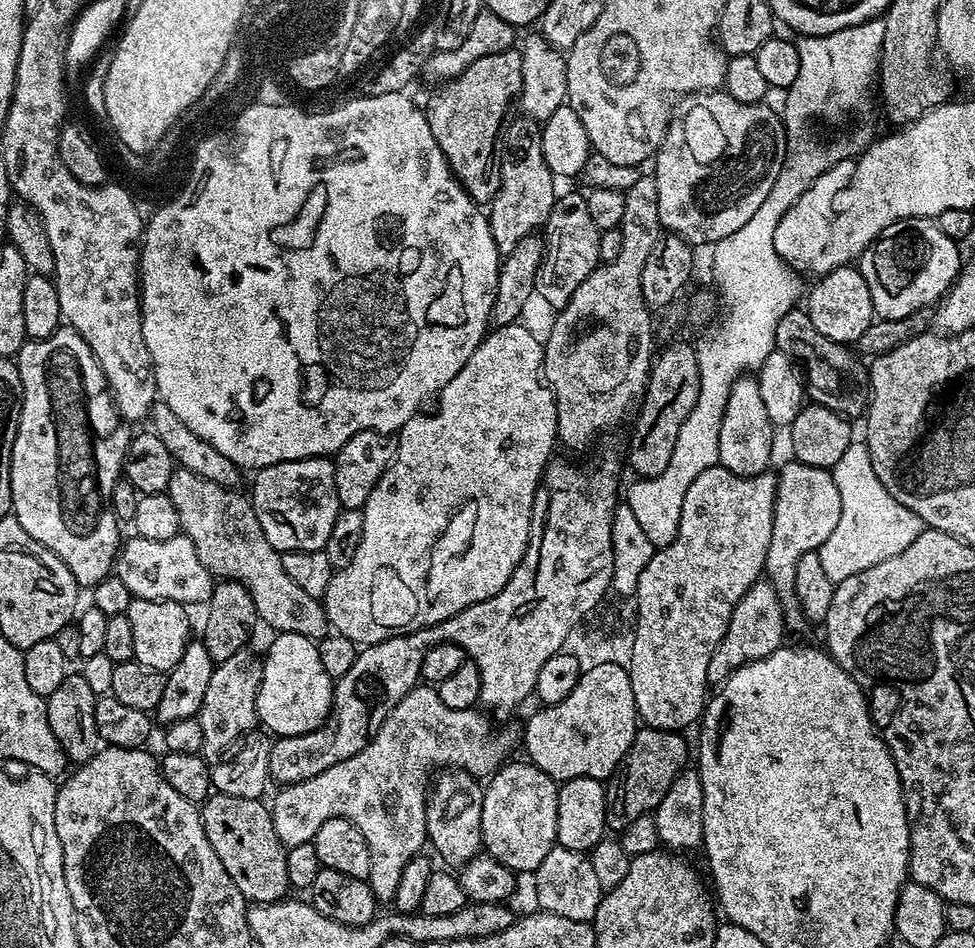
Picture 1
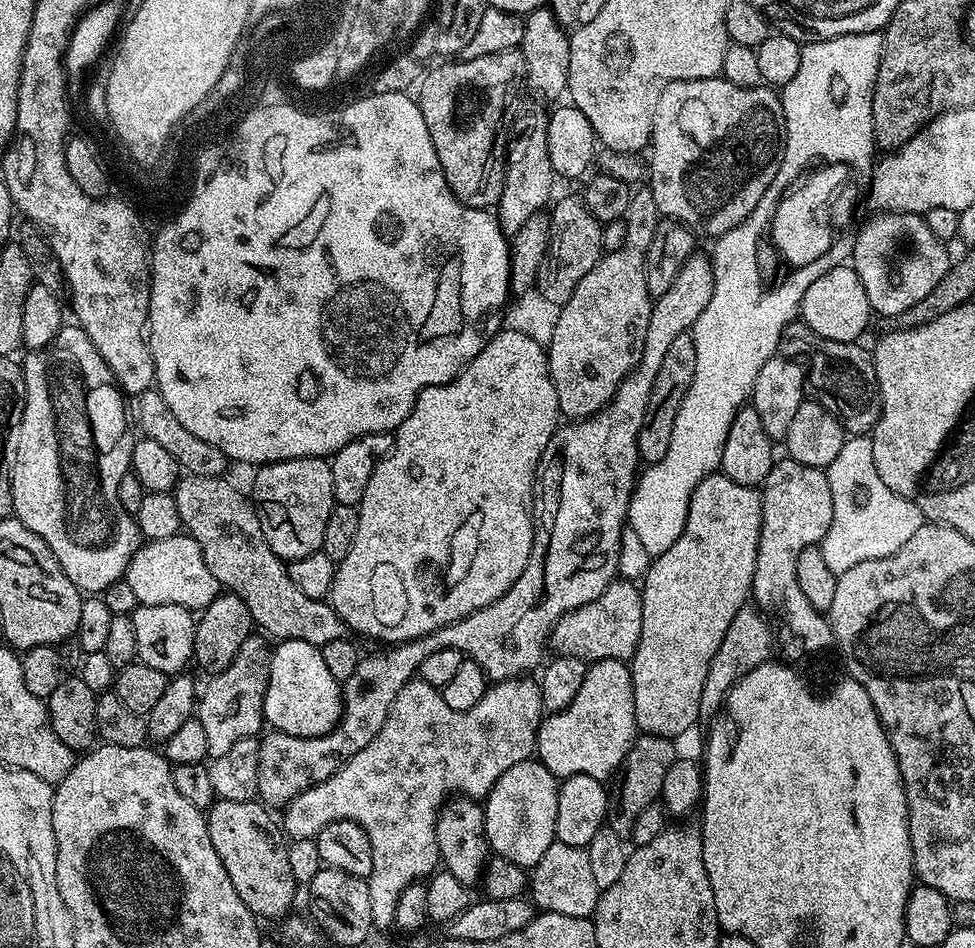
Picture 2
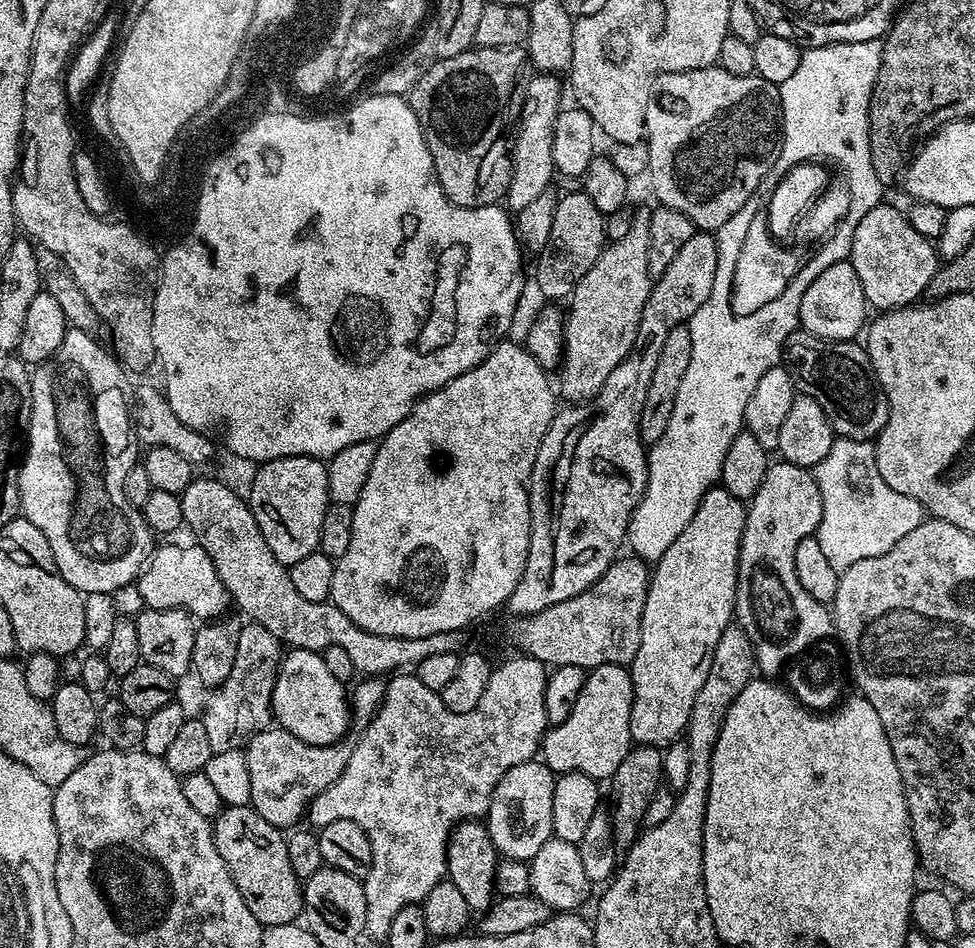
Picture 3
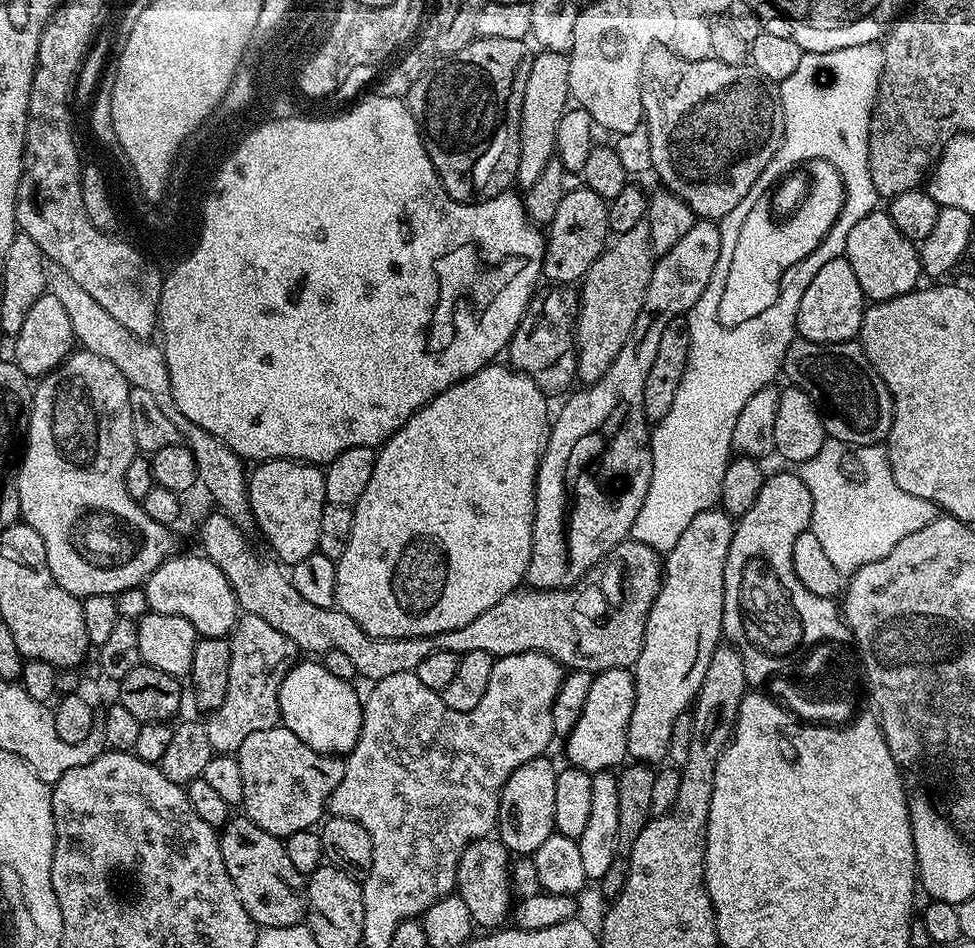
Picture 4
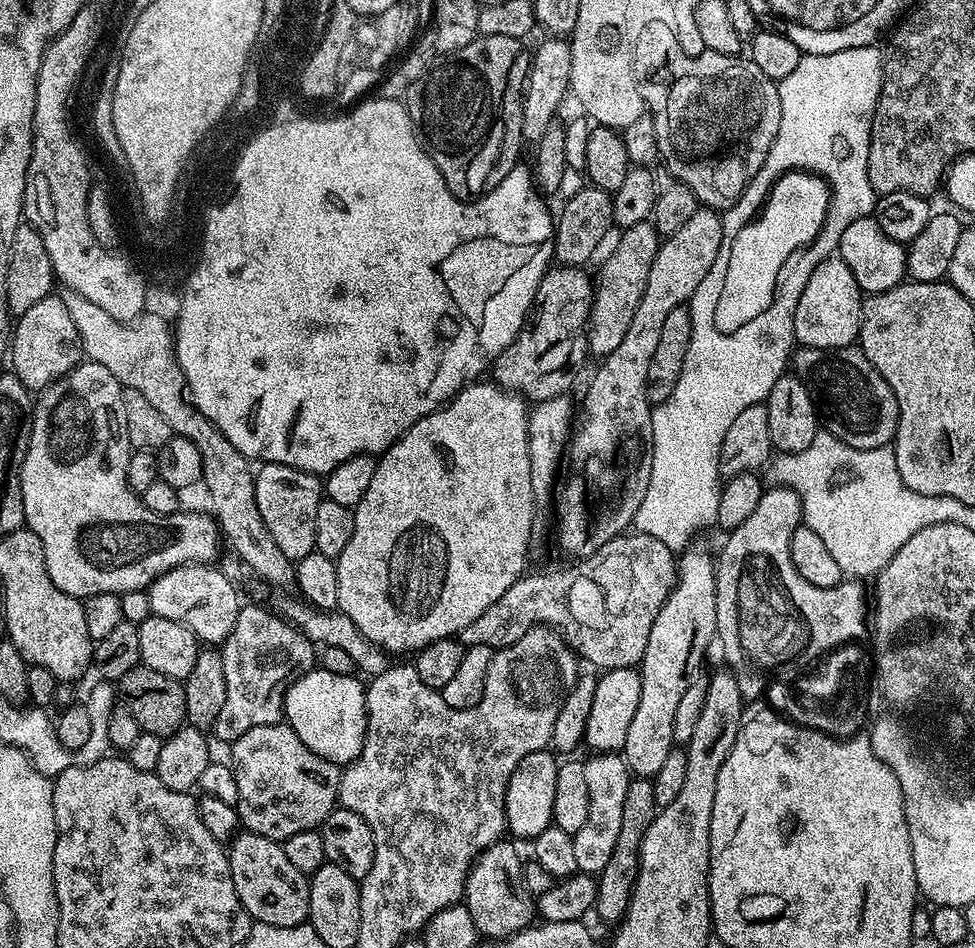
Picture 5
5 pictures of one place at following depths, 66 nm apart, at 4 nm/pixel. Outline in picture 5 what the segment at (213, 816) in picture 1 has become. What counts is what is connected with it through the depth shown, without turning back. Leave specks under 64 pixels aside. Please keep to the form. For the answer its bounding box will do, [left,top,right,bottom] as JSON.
[226,830,310,928]

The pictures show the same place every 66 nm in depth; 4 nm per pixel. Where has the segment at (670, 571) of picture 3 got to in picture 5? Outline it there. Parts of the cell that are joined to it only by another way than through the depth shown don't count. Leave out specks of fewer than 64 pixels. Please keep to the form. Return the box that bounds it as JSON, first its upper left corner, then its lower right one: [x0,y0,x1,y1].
[622,550,716,778]

